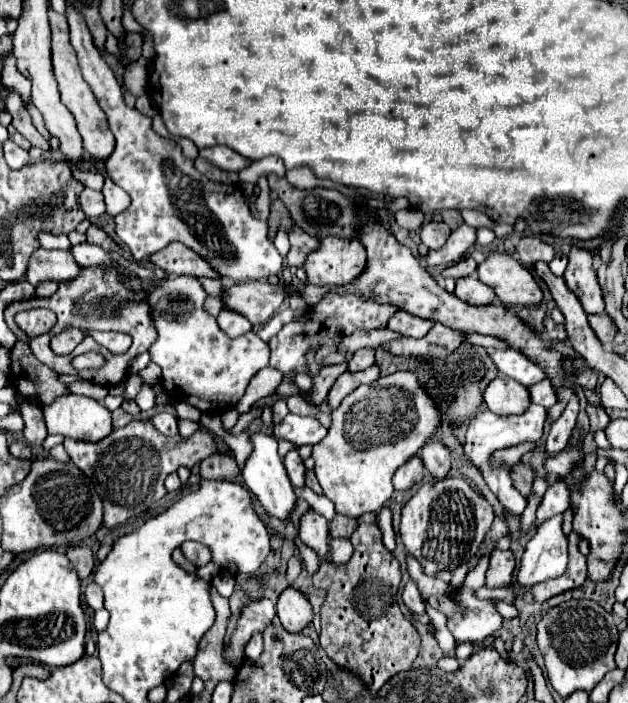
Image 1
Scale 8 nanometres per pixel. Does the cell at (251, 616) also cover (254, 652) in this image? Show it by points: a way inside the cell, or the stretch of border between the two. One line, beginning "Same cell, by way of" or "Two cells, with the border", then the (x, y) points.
Two cells, with the border (242, 658), (244, 654), (244, 646), (246, 646), (246, 644), (248, 644), (248, 642), (257, 633), (262, 633)

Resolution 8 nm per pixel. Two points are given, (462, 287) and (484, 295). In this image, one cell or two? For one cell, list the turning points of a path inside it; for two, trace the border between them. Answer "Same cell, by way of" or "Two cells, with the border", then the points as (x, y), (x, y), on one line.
Same cell, by way of (473, 286)

